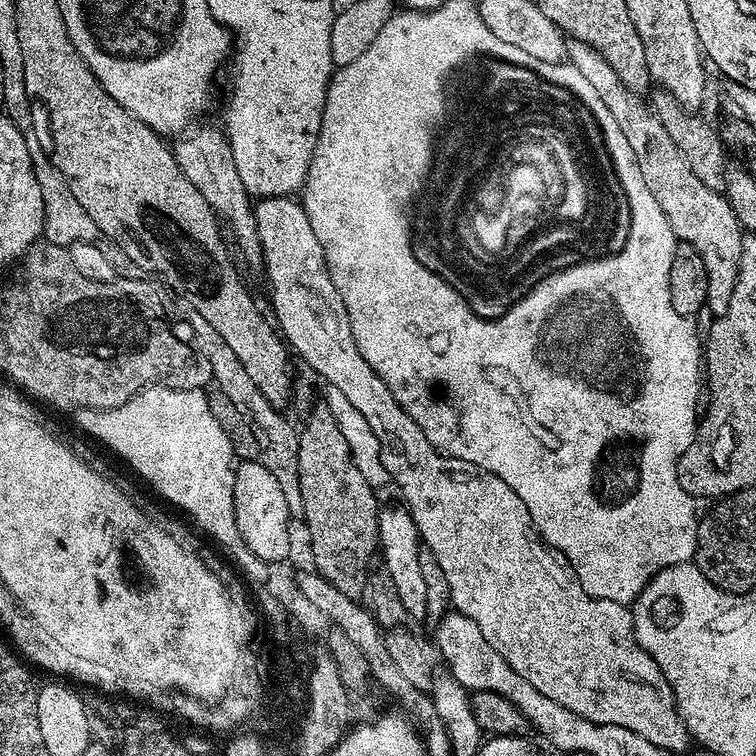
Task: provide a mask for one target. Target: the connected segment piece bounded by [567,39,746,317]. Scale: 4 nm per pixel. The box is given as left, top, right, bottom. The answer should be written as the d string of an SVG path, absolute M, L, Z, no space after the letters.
M568 40L567 59L571 67L576 69L590 87L598 93L598 98L606 102L606 110L614 114L614 122L626 134L626 142L630 142L630 150L634 150L634 158L638 158L638 166L646 178L646 186L650 186L650 194L658 198L658 206L662 206L662 214L666 214L666 222L674 230L677 241L689 244L702 258L706 265L708 290L706 292L706 308L713 317L726 314L730 307L730 298L734 294L734 284L738 282L738 268L742 262L742 242L746 235L740 226L740 219L734 214L727 195L717 189L706 186L702 178L694 175L694 170L686 166L686 158L678 154L678 146L674 146L674 138L666 134L666 126L644 104L637 93L631 92L614 74L610 62L602 58L590 46L581 40Z

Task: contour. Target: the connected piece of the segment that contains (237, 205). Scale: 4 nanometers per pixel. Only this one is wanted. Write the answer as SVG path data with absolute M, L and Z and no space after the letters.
M208 124L202 125L201 128L196 127L189 127L188 131L171 145L178 166L182 166L182 174L186 174L190 182L194 182L198 194L202 194L202 198L210 202L217 217L233 228L250 268L259 269L264 263L264 255L258 238L254 200L248 195L246 186L242 186L242 178L238 178L238 166L234 166L234 154L227 135L219 127L211 128Z

